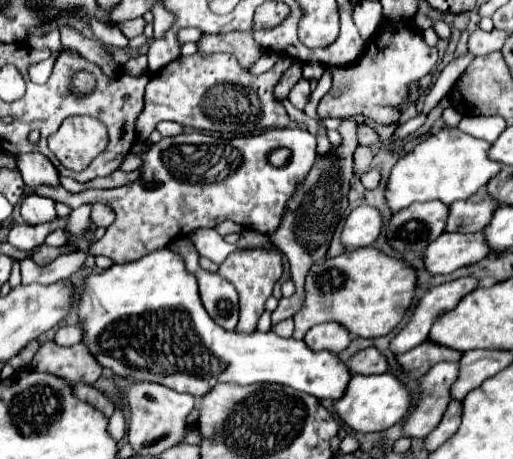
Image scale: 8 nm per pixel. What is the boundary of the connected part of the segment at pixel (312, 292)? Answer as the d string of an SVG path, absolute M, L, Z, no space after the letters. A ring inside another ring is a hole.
M366 246L314 264L306 274L304 290L304 306L294 316L296 340L302 340L312 326L322 322L338 322L360 338L378 338L392 332L412 304L416 272L406 262L390 258L374 246Z

